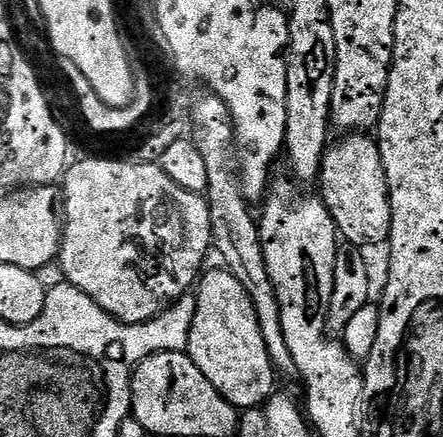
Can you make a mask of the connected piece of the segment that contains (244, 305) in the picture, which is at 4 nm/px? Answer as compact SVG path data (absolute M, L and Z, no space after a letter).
M217 268L211 273L203 272L197 282L196 311L190 328L188 352L196 367L204 371L204 379L208 379L208 383L212 383L212 387L216 387L216 391L220 391L220 395L224 395L224 399L228 399L228 403L232 403L235 409L239 411L257 409L265 406L276 393L274 389L276 370L270 362L268 347L264 347L264 335L260 335L260 311L252 307L252 299L248 299L244 283L240 283L240 279L236 279L236 275L232 275L229 269Z

